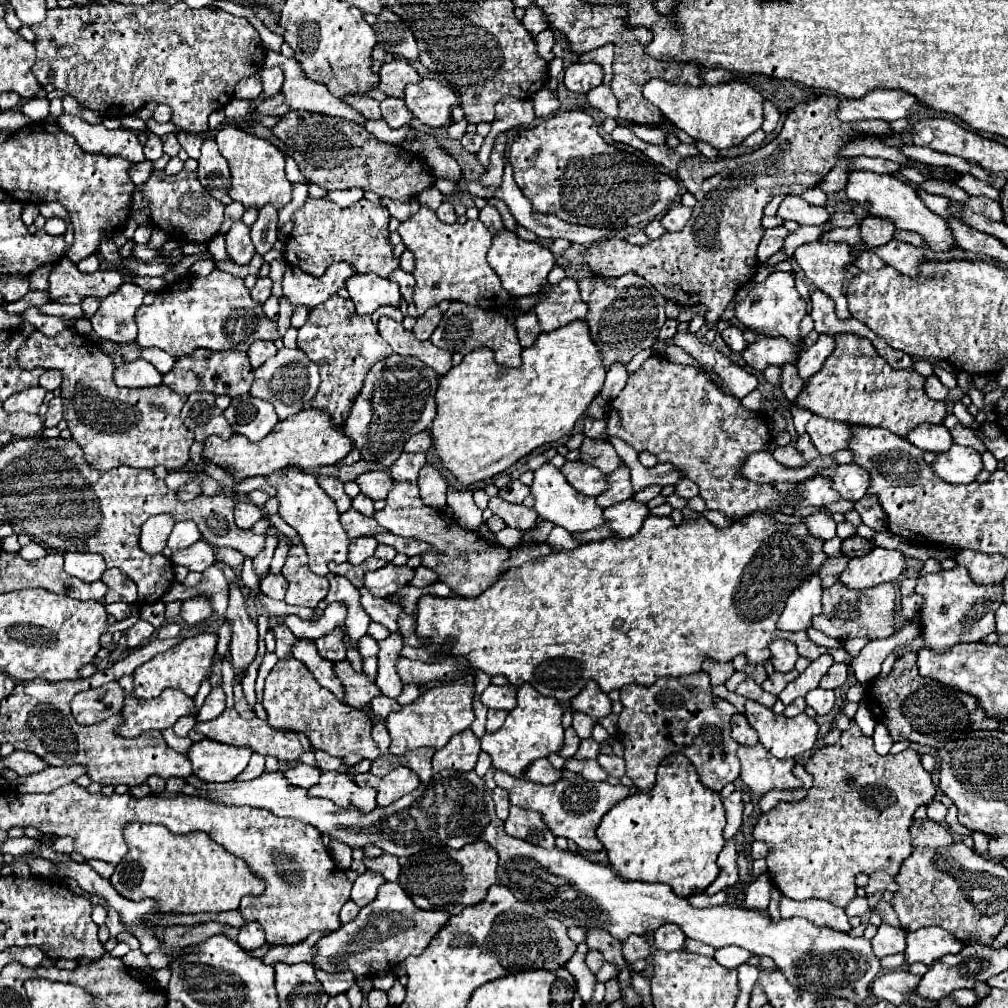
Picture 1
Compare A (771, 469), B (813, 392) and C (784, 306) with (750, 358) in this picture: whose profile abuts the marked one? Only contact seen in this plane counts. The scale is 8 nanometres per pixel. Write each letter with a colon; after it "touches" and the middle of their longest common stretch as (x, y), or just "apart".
A: apart
B: apart
C: touches (782, 337)

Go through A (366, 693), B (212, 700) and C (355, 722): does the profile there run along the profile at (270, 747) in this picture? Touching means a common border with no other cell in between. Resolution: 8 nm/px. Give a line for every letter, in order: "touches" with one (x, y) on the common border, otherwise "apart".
A: apart
B: touches (211, 719)
C: touches (292, 731)

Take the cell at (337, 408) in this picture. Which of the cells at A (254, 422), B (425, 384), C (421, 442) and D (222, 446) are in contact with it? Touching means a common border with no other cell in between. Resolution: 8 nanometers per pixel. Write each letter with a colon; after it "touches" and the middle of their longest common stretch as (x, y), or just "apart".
A: apart
B: touches (362, 388)
C: apart
D: touches (328, 416)

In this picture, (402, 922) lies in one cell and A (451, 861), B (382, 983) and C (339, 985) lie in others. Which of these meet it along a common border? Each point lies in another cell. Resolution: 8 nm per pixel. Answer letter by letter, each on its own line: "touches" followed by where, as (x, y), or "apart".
A: touches (417, 905)
B: touches (382, 972)
C: touches (337, 972)

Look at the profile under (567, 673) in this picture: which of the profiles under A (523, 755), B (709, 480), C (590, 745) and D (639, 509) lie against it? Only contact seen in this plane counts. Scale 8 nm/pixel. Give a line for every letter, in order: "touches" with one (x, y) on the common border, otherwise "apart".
A: touches (540, 693)
B: touches (748, 514)
C: apart
D: touches (635, 533)

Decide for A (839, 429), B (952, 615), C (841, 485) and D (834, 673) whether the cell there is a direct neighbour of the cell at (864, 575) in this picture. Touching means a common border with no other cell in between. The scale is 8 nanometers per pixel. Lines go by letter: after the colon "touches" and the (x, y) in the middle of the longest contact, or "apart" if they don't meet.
A: apart
B: apart
C: apart
D: apart

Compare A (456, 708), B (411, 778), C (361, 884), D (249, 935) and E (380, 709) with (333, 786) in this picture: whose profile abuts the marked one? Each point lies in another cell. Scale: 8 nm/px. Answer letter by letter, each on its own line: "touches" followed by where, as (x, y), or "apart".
A: apart
B: touches (376, 796)
C: apart
D: apart
E: apart

